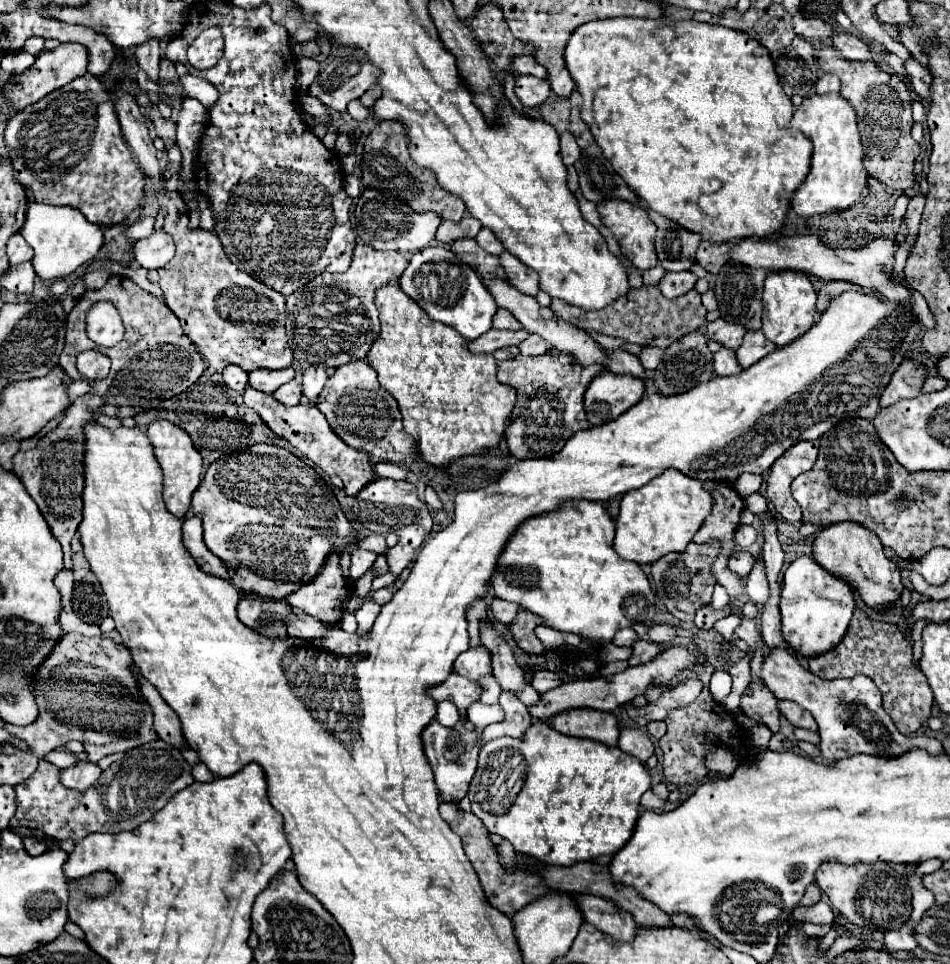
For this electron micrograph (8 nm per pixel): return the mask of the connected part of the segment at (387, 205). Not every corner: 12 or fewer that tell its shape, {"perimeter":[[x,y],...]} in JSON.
{"perimeter":[[376,189],[356,199],[354,231],[374,249],[428,247],[440,215]]}

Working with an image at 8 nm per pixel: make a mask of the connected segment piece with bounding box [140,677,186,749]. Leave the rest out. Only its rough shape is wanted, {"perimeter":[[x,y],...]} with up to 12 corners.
{"perimeter":[[144,677],[140,691],[154,711],[154,729],[176,749],[186,747],[172,707]]}

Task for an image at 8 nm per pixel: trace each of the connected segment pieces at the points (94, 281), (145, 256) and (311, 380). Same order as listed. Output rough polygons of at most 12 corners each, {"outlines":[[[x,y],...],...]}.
{"outlines":[[[96,270],[84,275],[87,290],[102,288],[110,274]],[[164,229],[134,245],[136,265],[164,267],[176,245]],[[310,365],[302,379],[304,395],[314,401],[328,375],[324,365]]]}

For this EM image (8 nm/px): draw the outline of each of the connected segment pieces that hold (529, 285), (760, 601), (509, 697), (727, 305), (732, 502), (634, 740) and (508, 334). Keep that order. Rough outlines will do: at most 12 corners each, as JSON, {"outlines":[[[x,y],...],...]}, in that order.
{"outlines":[[[508,251],[500,255],[506,279],[536,297],[538,273]],[[764,561],[746,579],[746,595],[760,607],[768,601],[770,589]],[[504,691],[500,705],[506,719],[488,725],[480,743],[496,737],[520,737],[532,723],[516,693]],[[726,263],[714,285],[720,317],[762,329],[764,269]],[[704,481],[712,515],[694,543],[720,541],[718,569],[734,549],[744,501],[728,483]],[[622,729],[618,747],[642,763],[654,753],[648,731]],[[490,329],[470,341],[472,353],[494,353],[500,347],[520,345],[528,331]]]}

